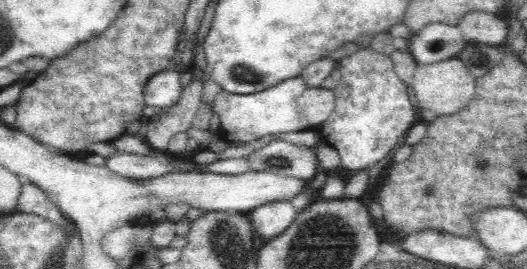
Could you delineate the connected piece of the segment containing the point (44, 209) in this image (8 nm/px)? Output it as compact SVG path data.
M28 180L22 181L21 193L16 204L18 204L16 212L64 221L64 215L56 204L48 199L48 195L40 187Z

